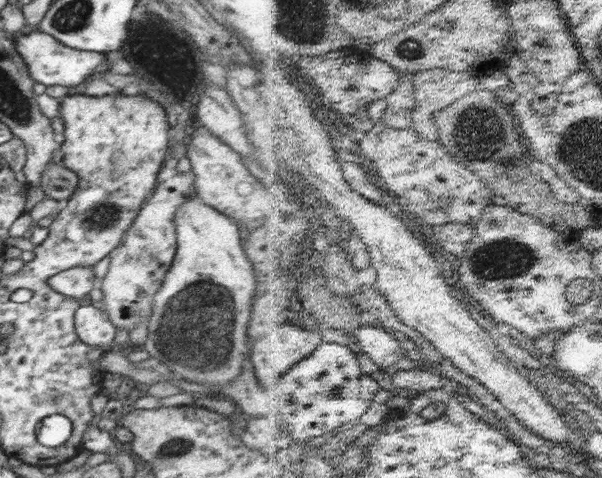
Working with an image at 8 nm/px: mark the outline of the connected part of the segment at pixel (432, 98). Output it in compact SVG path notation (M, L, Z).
M444 68L418 72L415 82L419 104L415 110L414 127L429 141L440 140L440 136L434 132L434 113L446 109L448 105L480 88L480 79L470 72L456 72Z

